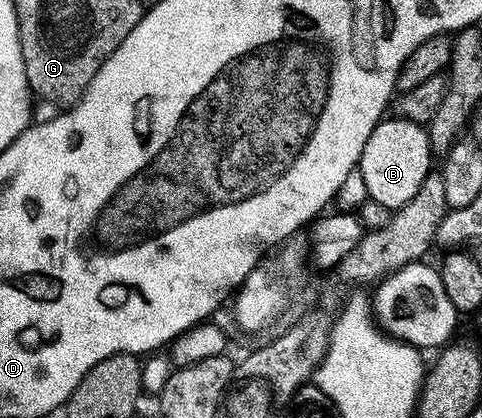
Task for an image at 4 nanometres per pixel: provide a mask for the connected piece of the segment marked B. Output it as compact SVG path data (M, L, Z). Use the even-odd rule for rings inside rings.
M390 116L379 122L372 136L368 136L368 144L364 144L364 152L356 168L362 174L368 197L384 204L393 212L408 204L412 196L416 196L416 191L432 172L430 158L432 159L432 151L427 127Z

